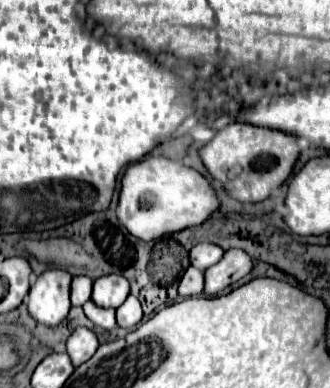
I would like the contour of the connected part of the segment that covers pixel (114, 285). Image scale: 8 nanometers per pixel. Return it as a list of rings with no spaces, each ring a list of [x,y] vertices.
[[[106,275],[94,281],[92,301],[102,309],[118,309],[128,297],[128,281],[120,275]]]

